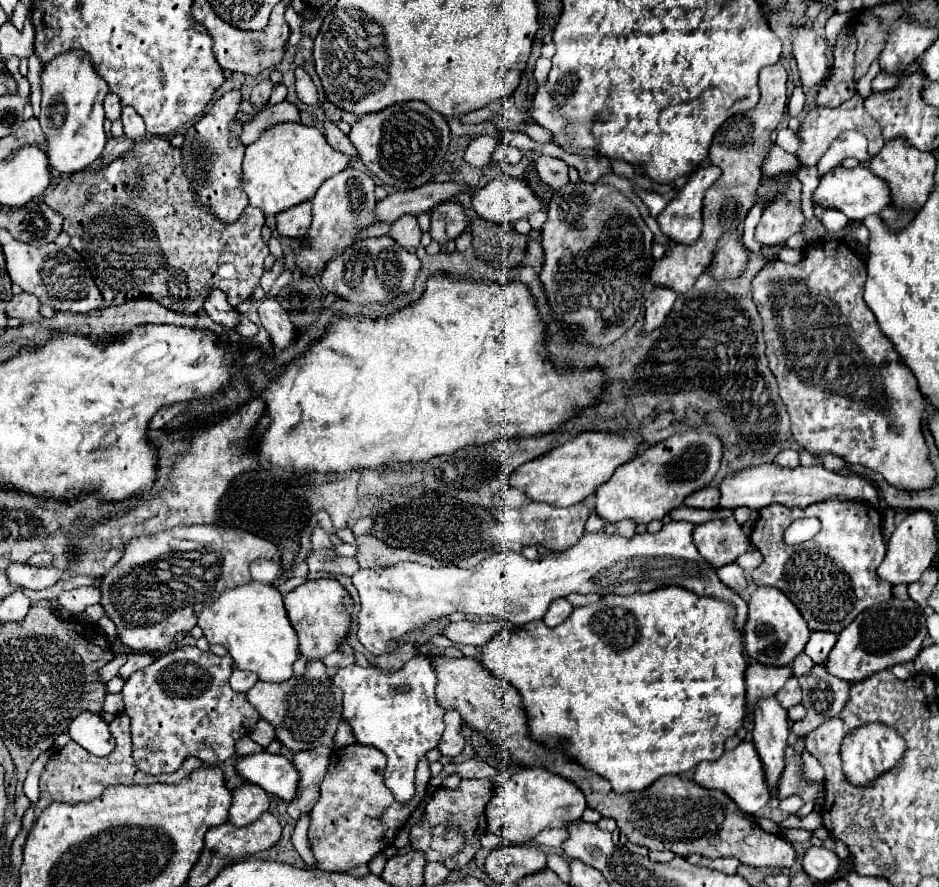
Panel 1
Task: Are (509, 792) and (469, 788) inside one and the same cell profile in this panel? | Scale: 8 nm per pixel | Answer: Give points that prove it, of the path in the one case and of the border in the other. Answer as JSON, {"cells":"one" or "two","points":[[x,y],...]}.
{"cells":"two","points":[[487,832],[488,822],[485,810],[488,806],[488,803],[490,803],[490,799],[493,797],[493,794],[495,793],[496,787]]}

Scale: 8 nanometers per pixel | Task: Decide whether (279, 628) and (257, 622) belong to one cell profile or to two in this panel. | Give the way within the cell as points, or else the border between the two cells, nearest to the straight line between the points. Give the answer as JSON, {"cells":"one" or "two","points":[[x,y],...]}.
{"cells":"one","points":[[268,625]]}

